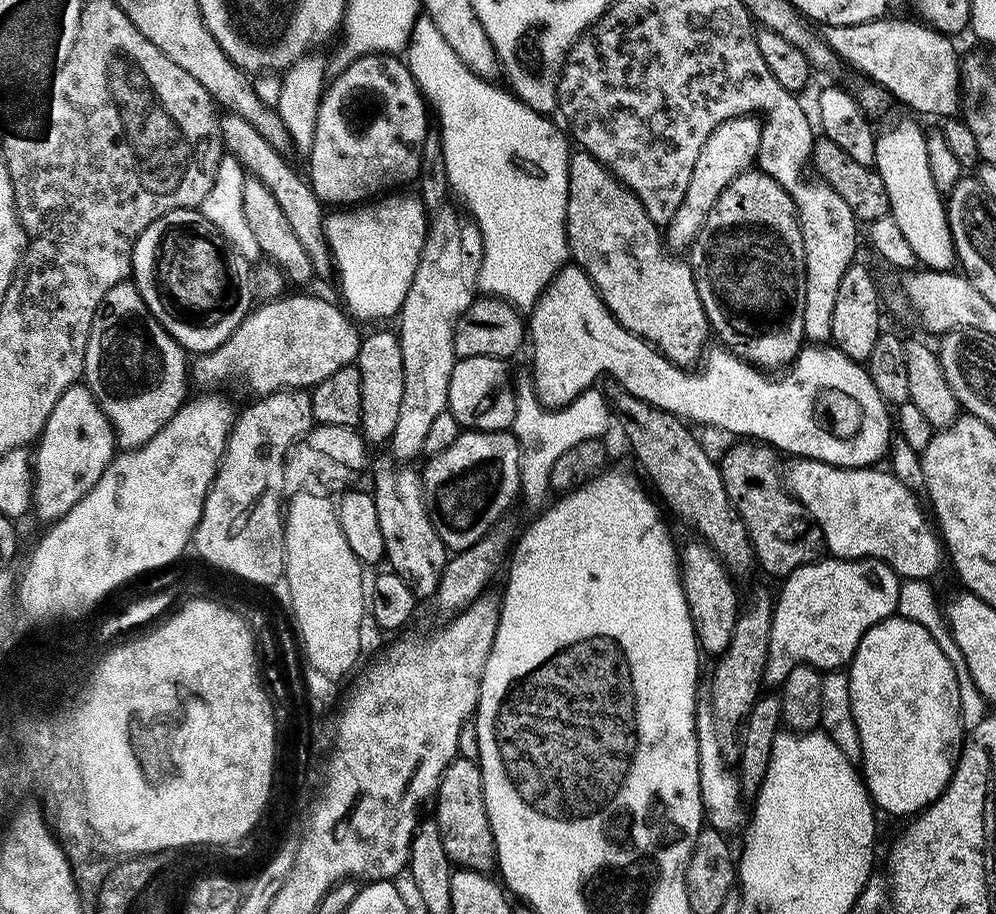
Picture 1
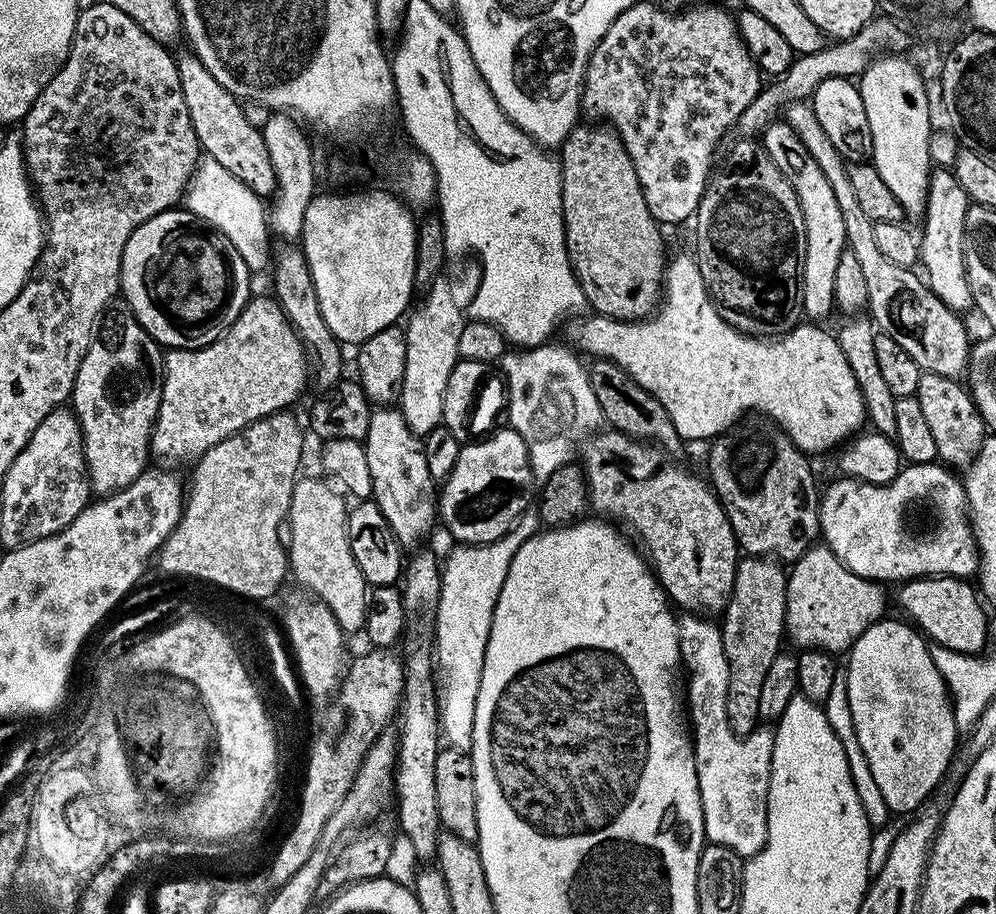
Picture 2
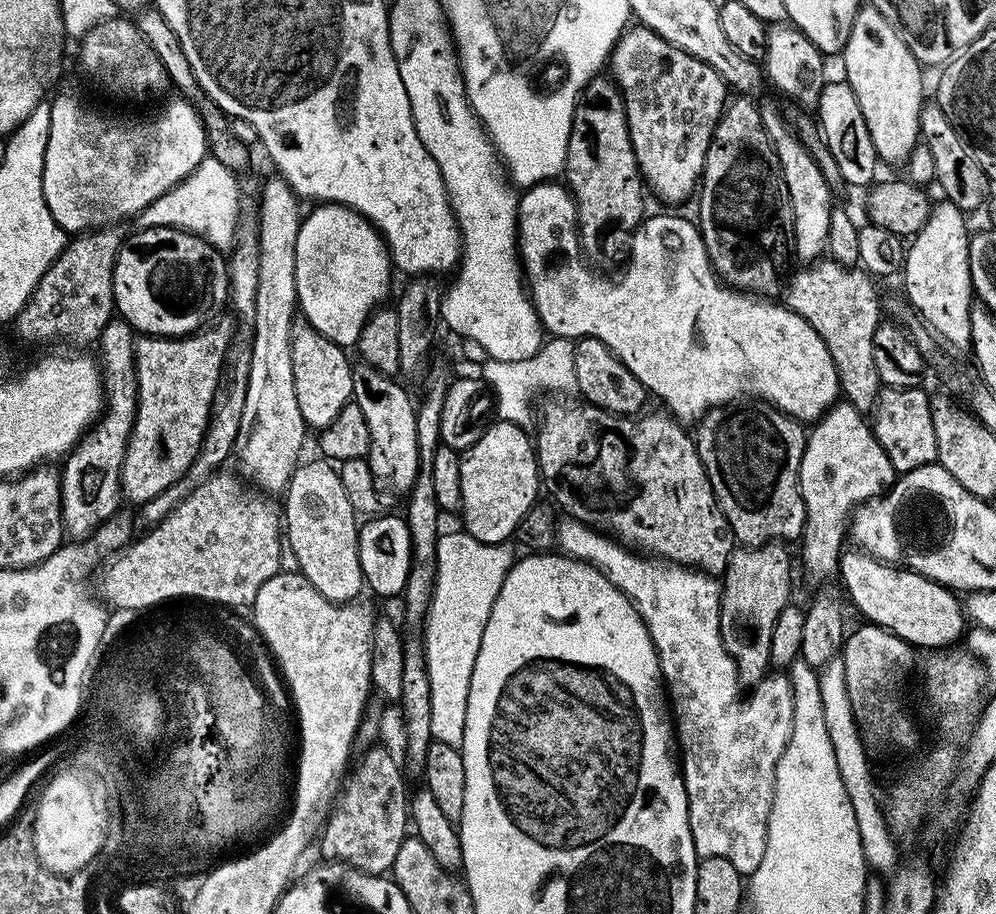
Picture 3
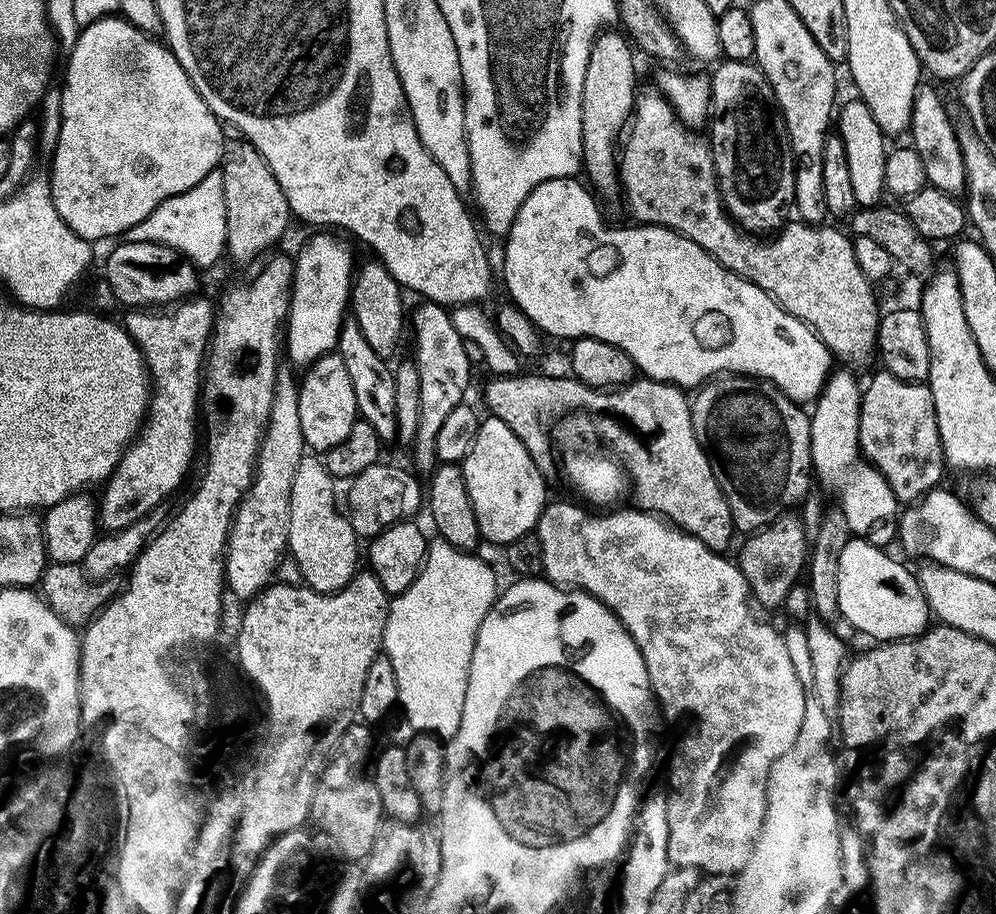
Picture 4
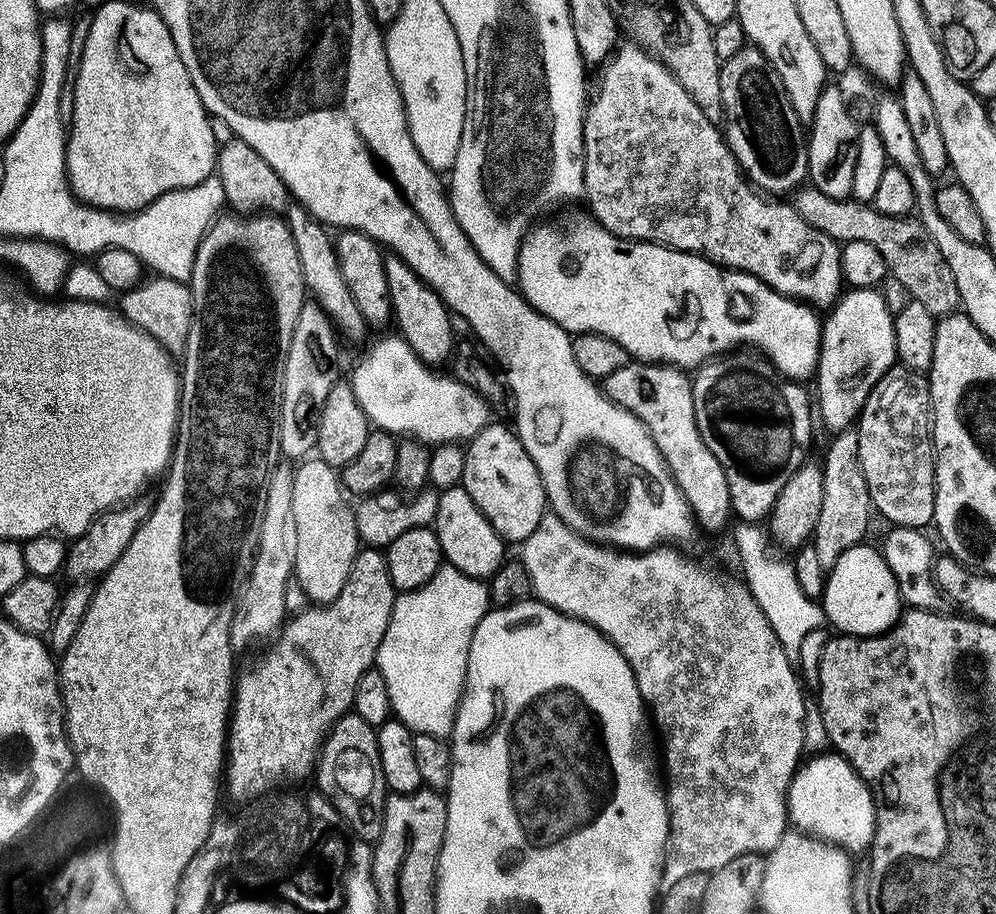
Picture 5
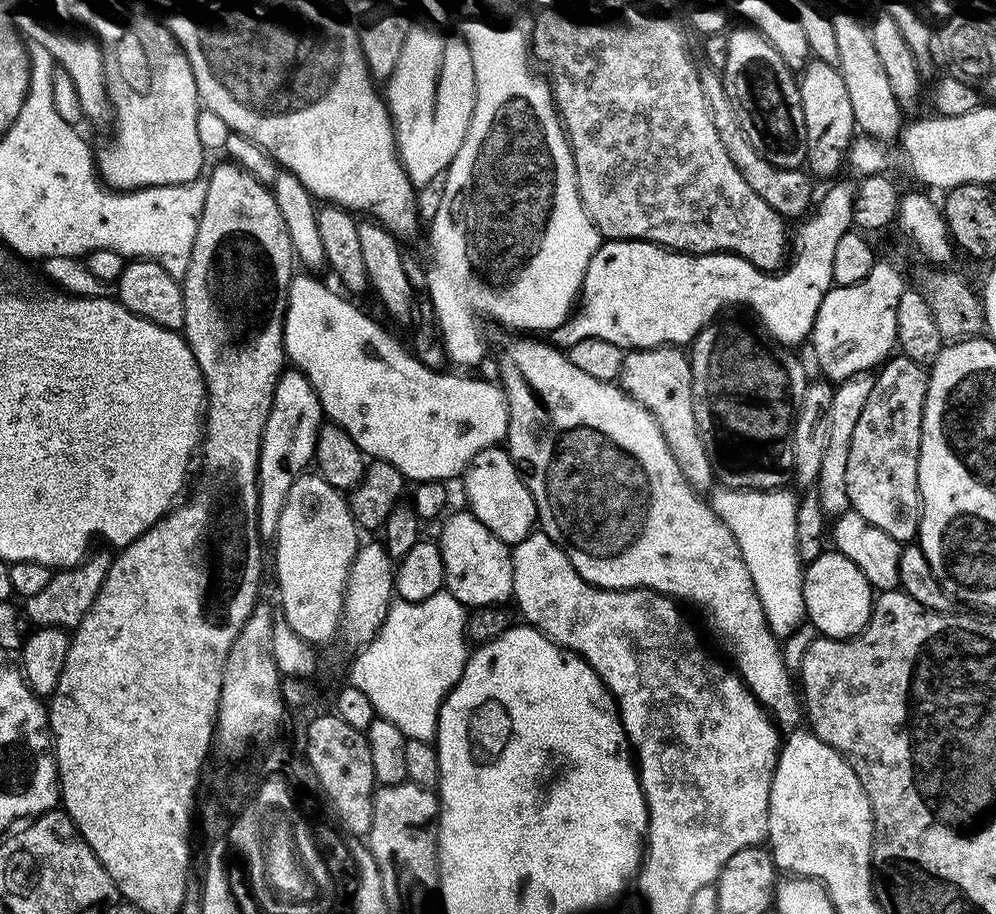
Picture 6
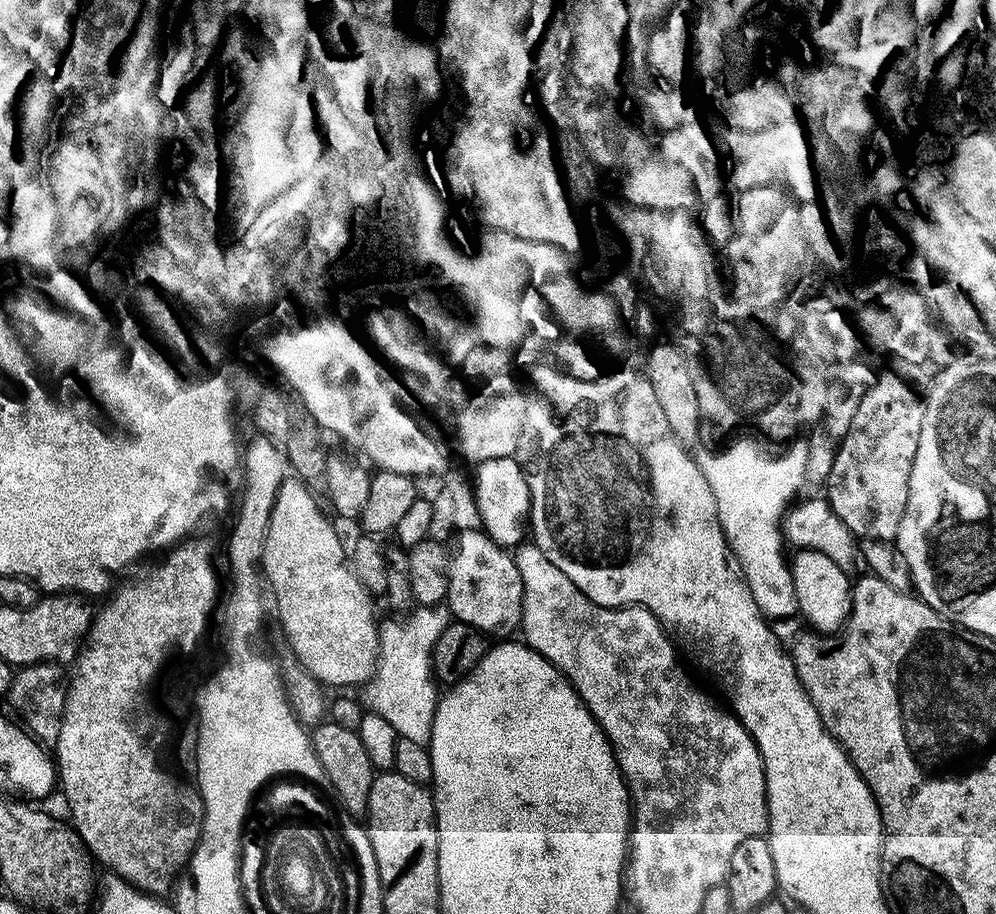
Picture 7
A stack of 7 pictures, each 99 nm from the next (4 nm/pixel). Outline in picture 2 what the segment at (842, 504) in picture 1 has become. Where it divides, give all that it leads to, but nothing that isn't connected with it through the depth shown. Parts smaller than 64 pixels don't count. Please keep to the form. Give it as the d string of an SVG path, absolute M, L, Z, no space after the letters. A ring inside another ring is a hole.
M933 462L930 464L908 464L901 467L897 476L888 484L868 484L858 479L839 478L828 489L823 489L820 497L820 536L828 549L854 574L863 579L887 582L907 582L917 578L930 576L955 576L957 578L972 578L977 575L980 566L980 553L976 551L976 539L972 533L972 521L968 505L964 499L964 485L959 479L956 480L948 472L949 469L943 463Z

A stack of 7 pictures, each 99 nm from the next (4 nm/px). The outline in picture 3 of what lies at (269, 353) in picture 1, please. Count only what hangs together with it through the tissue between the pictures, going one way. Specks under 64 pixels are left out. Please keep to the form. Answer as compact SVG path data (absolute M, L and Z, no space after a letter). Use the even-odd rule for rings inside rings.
M219 324L205 327L190 336L144 336L137 339L136 421L120 471L125 501L133 500L136 506L143 506L190 470L204 441L212 405L222 387L220 371L223 368L225 371L226 357L230 352L228 343L232 340L232 328L228 324Z

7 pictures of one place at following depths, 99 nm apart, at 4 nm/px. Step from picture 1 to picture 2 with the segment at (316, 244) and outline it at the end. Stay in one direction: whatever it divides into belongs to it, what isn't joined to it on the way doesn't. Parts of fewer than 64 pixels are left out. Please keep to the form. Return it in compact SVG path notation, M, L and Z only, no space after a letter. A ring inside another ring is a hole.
M195 51L175 53L178 78L182 82L182 94L186 98L186 110L190 110L190 122L204 156L214 158L234 178L246 182L261 198L268 198L276 192L274 162L270 162L270 150L266 150L263 131L252 125L250 117L244 113L245 105L237 100L206 66L197 58Z

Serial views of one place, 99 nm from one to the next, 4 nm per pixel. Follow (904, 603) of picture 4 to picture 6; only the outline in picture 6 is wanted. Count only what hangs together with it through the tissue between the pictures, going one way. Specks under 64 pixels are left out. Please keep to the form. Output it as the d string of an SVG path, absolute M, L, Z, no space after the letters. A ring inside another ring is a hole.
M832 550L815 565L816 573L810 576L812 615L815 623L829 637L838 640L857 640L873 627L886 593L866 578L861 568L843 550Z

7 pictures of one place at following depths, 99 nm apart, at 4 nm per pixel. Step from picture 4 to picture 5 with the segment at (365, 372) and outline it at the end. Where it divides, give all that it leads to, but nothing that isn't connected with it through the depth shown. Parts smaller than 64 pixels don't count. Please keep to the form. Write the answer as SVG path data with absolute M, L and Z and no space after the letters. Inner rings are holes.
M295 202L289 203L286 219L290 234L294 238L294 246L298 246L298 260L302 262L302 278L305 289L311 295L312 292L316 295L318 300L316 302L330 317L331 323L338 329L339 335L341 332L348 340L365 339L364 341L367 341L370 322L362 314L354 294L350 294L350 286L346 286L346 278L342 278L342 266L338 262L333 233L319 220L314 219L301 204Z

